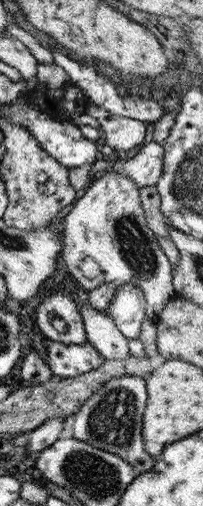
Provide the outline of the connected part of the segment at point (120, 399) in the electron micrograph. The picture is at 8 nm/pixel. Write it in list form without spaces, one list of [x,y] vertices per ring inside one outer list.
[[[121,375],[104,382],[79,405],[71,422],[71,436],[75,440],[121,457],[132,466],[134,478],[151,469],[157,459],[144,451],[141,436],[142,412],[147,400],[144,381],[135,375]]]

